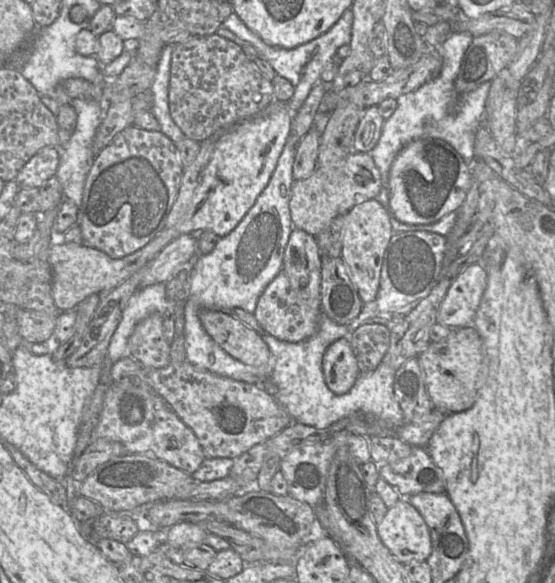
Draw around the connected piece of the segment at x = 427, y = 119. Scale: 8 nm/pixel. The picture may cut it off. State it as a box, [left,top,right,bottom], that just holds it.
[369,32,491,183]

